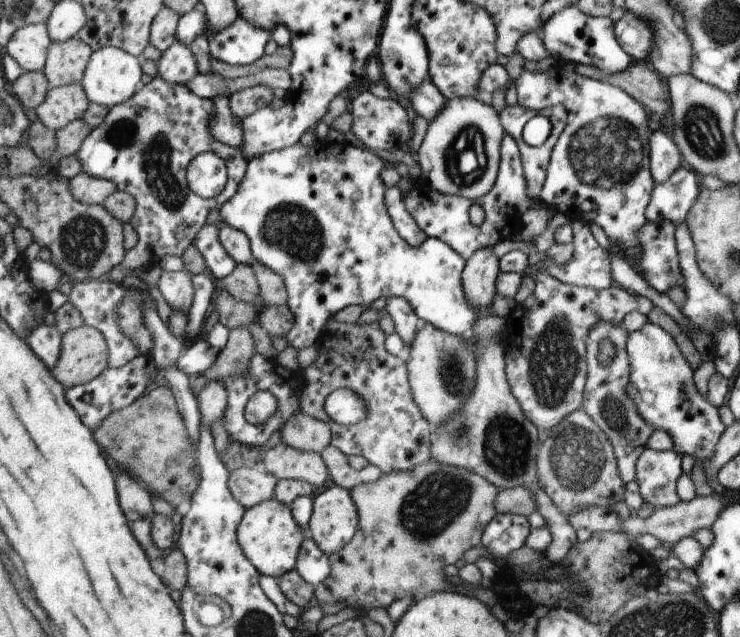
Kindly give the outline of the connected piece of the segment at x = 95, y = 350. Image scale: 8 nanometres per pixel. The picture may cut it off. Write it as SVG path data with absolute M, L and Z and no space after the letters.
M85 324L63 335L60 361L53 374L71 388L94 381L107 367L107 339L99 329Z

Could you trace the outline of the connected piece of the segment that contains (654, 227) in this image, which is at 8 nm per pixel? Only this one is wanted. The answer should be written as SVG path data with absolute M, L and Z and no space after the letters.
M659 219L655 222L644 222L636 232L636 242L640 247L638 254L638 274L647 282L653 290L664 293L671 287L684 288L684 276L678 263L678 254L675 254L675 242L673 242L673 223L667 219Z

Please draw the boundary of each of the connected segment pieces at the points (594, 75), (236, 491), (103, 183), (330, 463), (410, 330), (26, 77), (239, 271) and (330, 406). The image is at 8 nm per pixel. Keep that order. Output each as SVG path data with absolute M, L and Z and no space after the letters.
M643 61L634 62L633 66L616 75L607 75L598 68L585 65L575 65L574 71L581 76L621 87L655 118L667 110L667 88Z
M245 467L228 473L228 489L246 509L273 498L277 482L278 479L260 467Z
M80 172L70 182L76 198L89 205L103 205L105 198L117 190L113 181L94 177L85 172Z
M330 444L325 446L319 453L328 470L329 478L337 486L349 490L357 486L360 482L375 482L381 476L381 472L375 466L354 471L348 463L348 456L343 454L338 448Z
M402 296L391 297L384 306L387 316L393 321L394 332L397 333L408 350L415 331L424 323L413 312L411 305Z
M37 71L24 73L12 84L12 92L22 102L26 109L34 110L45 102L51 84L48 81L46 72Z
M239 263L219 282L235 302L253 304L251 300L257 296L257 284L255 284L255 274L250 263L243 265Z
M337 389L326 399L325 412L339 425L352 425L365 416L366 408L353 391Z

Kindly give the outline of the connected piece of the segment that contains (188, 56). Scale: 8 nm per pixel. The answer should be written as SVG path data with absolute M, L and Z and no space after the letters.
M177 40L160 54L156 65L156 76L170 83L185 84L187 81L190 81L199 70L189 46Z

